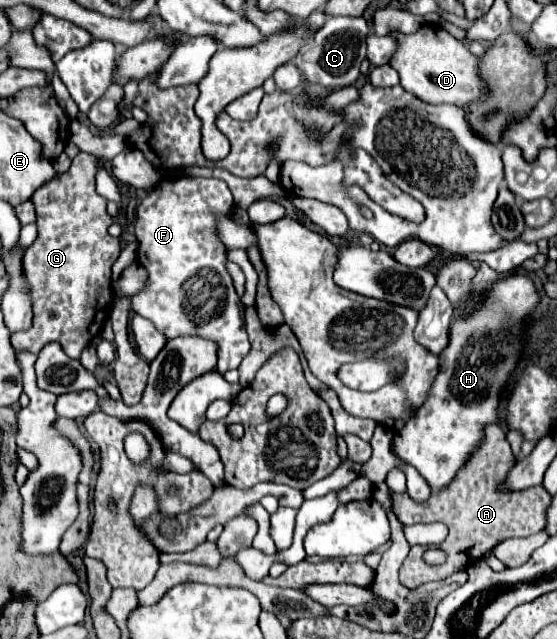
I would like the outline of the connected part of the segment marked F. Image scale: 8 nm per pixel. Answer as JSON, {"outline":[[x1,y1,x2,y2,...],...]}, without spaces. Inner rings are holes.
{"outline":[[177,178,173,182,161,184,149,196,145,196,137,206,135,236,139,240,137,262,147,268,149,282,141,294,131,298,131,310,151,320,157,326,157,330,161,330,167,338,175,338,181,334,197,334,217,342,219,346,217,370,221,374,225,374,231,368,237,368,251,348,243,326,239,296,225,270,227,250,215,232,215,214,217,212,227,214,231,210,229,206,233,206,233,196,227,184,215,178]]}

